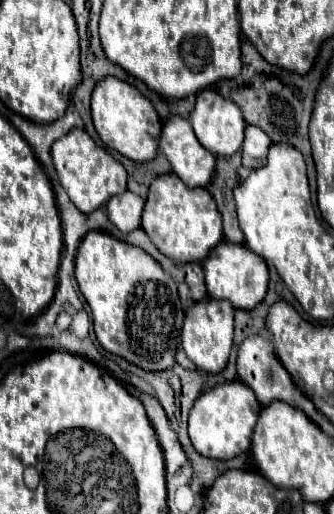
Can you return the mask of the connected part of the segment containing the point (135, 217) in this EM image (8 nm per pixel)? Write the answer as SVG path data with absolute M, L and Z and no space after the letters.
M125 192L125 194L117 194L107 202L107 214L109 220L127 232L133 232L137 228L141 228L141 212L143 212L143 198L133 194L133 192Z

